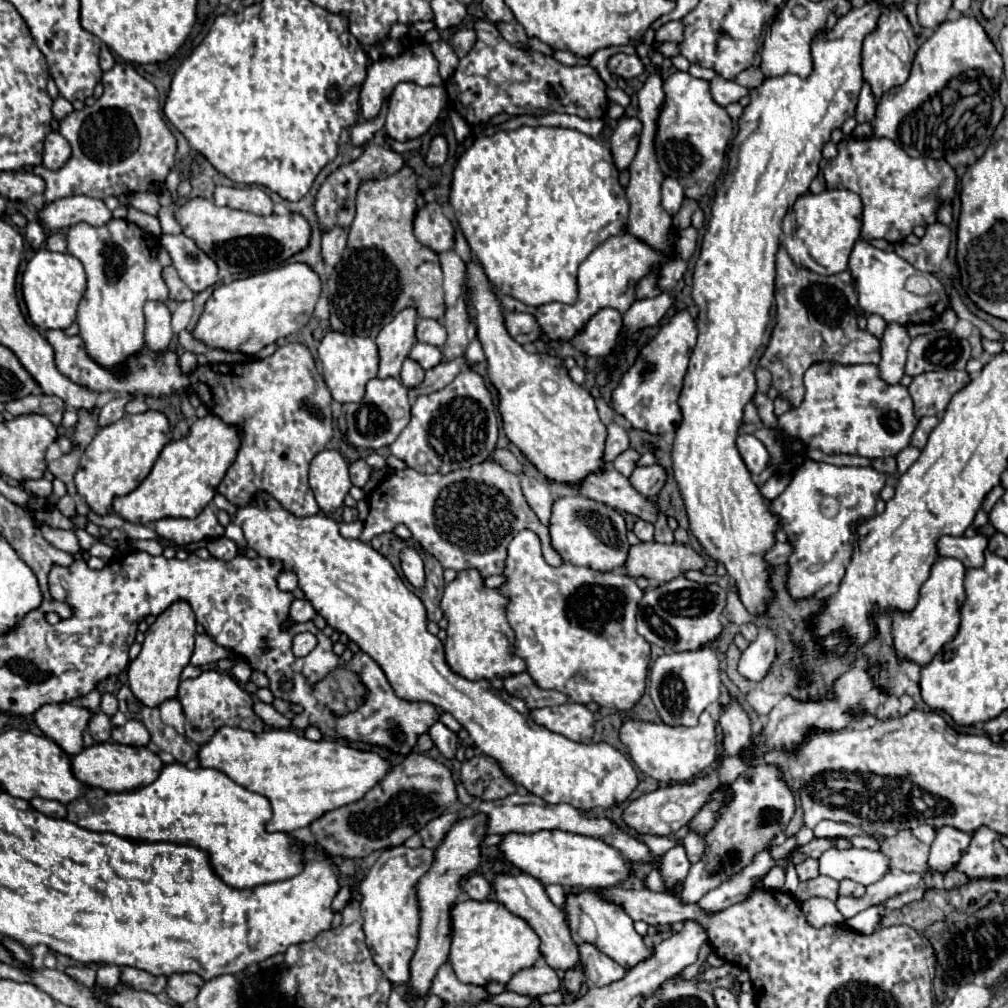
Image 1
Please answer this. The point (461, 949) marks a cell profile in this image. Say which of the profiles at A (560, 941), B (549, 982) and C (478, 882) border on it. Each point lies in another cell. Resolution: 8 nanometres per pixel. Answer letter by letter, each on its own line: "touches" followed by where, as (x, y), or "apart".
A: touches (527, 925)
B: touches (522, 969)
C: touches (474, 899)

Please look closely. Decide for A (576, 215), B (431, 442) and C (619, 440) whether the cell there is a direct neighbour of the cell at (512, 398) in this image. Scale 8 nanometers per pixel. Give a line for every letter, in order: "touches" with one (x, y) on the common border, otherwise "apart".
A: touches (482, 268)
B: touches (497, 413)
C: touches (603, 446)

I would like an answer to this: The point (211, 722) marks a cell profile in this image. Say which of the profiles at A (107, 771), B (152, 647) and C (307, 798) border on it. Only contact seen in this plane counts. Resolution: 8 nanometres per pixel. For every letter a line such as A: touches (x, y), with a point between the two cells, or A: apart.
A: apart
B: touches (177, 688)
C: touches (233, 727)

